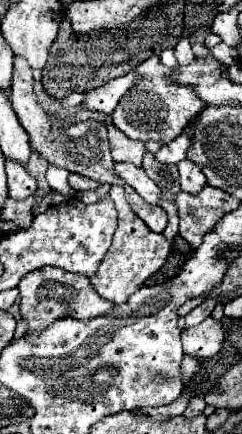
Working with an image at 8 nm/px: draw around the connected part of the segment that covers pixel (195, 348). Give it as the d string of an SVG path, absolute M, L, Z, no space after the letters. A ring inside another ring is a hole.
M207 316L201 324L183 330L183 352L199 358L211 358L219 354L223 346L223 326L213 316Z

